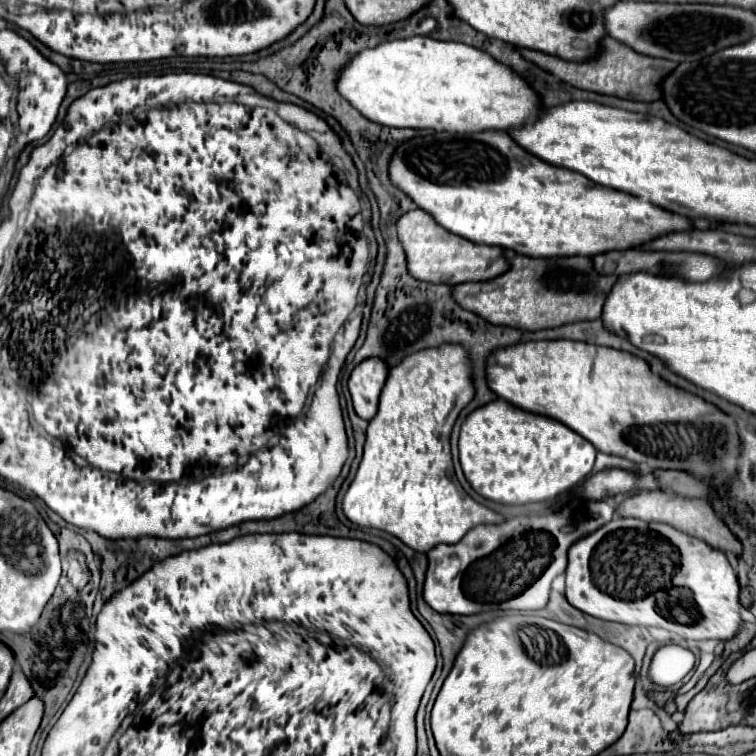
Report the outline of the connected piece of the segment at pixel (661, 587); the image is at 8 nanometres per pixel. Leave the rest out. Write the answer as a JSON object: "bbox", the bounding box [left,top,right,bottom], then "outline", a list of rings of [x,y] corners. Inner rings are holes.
{"bbox":[567,517,741,639],"outline":[[[619,517],[569,547],[567,601],[597,619],[641,627],[663,627],[685,639],[731,639],[741,625],[739,581],[725,553],[667,523]]]}

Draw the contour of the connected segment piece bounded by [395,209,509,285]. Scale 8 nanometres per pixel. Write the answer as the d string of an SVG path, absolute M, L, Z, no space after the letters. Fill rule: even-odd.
M415 209L401 215L395 223L399 243L405 251L407 259L407 271L411 277L427 283L445 283L445 285L457 285L465 281L487 281L497 277L501 271L505 271L509 265L503 257L503 249L499 247L487 247L487 245L475 245L471 241L465 241L463 237L453 237L453 233L445 233L433 217L429 217L425 211Z

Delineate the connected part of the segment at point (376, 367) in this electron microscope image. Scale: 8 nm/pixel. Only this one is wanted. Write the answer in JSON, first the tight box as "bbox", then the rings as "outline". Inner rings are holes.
{"bbox":[349,357,387,421],"outline":[[[375,357],[359,363],[349,377],[349,393],[353,399],[353,409],[365,421],[371,421],[377,413],[379,395],[385,385],[385,379],[387,379],[385,363],[377,361]]]}

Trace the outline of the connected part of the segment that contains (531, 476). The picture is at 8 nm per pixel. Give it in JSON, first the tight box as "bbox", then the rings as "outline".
{"bbox":[459,399,597,505],"outline":[[[503,399],[469,413],[459,435],[459,461],[469,485],[505,505],[555,499],[591,473],[595,455],[597,449],[563,423],[521,411]]]}

